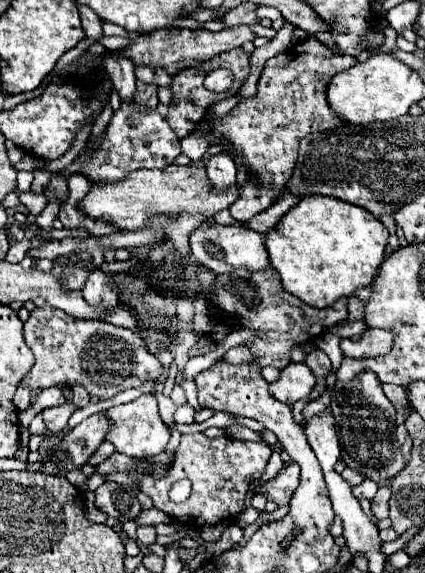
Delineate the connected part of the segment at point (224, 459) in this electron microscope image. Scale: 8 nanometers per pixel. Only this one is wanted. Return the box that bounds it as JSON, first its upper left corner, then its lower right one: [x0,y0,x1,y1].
[97,433,271,529]

